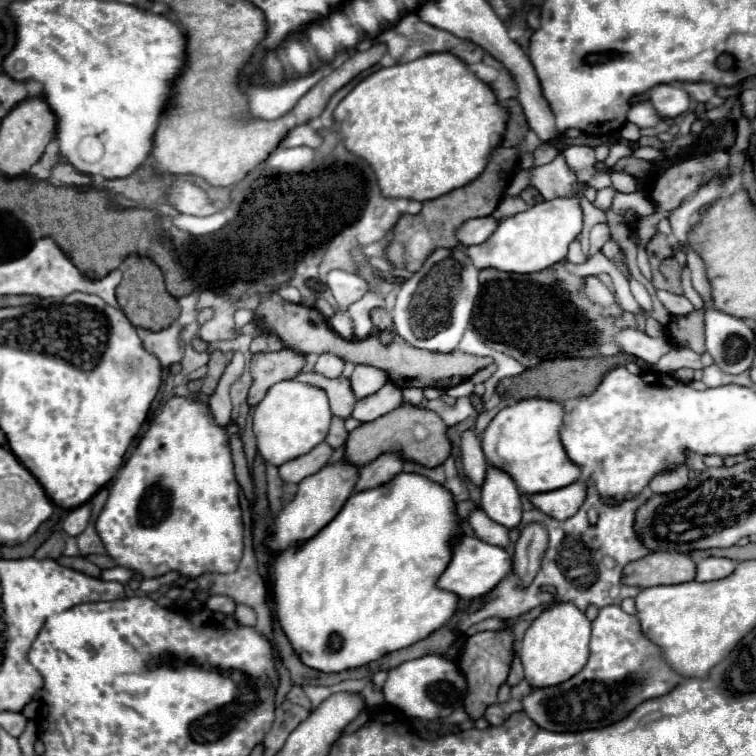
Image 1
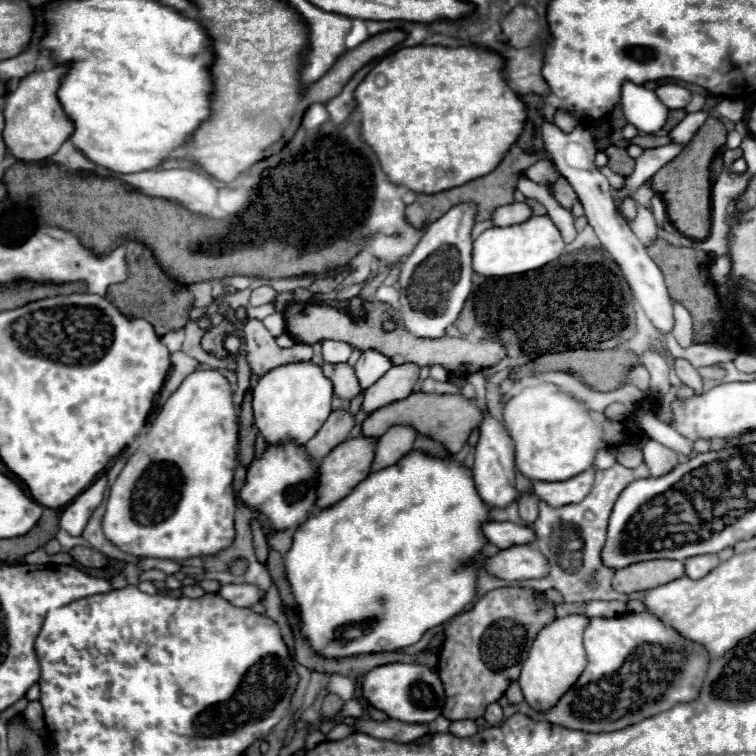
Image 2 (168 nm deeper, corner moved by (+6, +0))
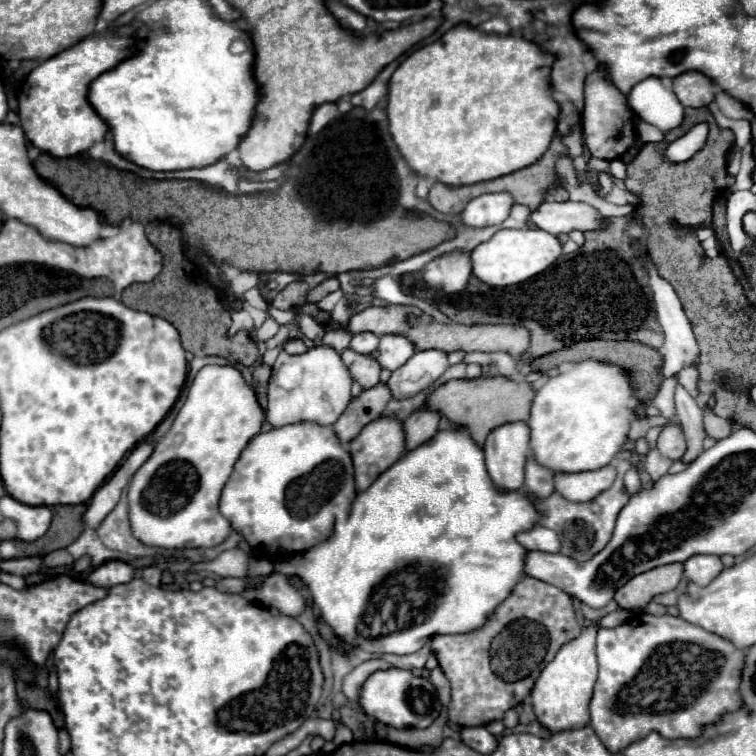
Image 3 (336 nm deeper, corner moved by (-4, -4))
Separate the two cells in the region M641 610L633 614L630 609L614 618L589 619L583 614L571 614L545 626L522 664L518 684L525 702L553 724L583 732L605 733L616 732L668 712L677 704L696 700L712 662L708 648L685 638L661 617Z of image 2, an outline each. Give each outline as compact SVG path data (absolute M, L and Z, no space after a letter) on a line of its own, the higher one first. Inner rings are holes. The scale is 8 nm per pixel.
M630 609L627 613L614 618L590 619L590 624L583 635L587 666L577 683L559 699L559 703L544 713L547 721L589 733L616 732L657 716L661 712L668 712L677 704L696 700L712 662L708 648L685 638L677 632L677 629L665 624L661 617L644 609L641 610L639 614L633 614L633 609Z
M571 614L556 618L545 626L537 639L533 641L529 655L522 664L518 684L525 702L537 712L547 713L559 703L559 699L568 692L587 666L583 635L590 619L583 614Z

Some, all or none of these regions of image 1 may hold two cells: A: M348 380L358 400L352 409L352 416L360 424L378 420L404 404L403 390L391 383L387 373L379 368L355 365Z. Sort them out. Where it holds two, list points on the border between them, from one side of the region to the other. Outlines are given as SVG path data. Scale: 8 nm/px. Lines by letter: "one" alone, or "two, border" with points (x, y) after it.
A: two, border (388, 381), (372, 395), (358, 400)

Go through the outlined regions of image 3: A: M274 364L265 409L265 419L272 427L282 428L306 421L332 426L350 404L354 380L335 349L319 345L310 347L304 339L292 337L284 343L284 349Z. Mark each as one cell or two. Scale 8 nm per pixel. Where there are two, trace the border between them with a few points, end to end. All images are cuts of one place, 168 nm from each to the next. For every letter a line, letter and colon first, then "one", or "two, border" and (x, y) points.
A: two, border (309, 346), (306, 351), (295, 355), (291, 355), (283, 349)

